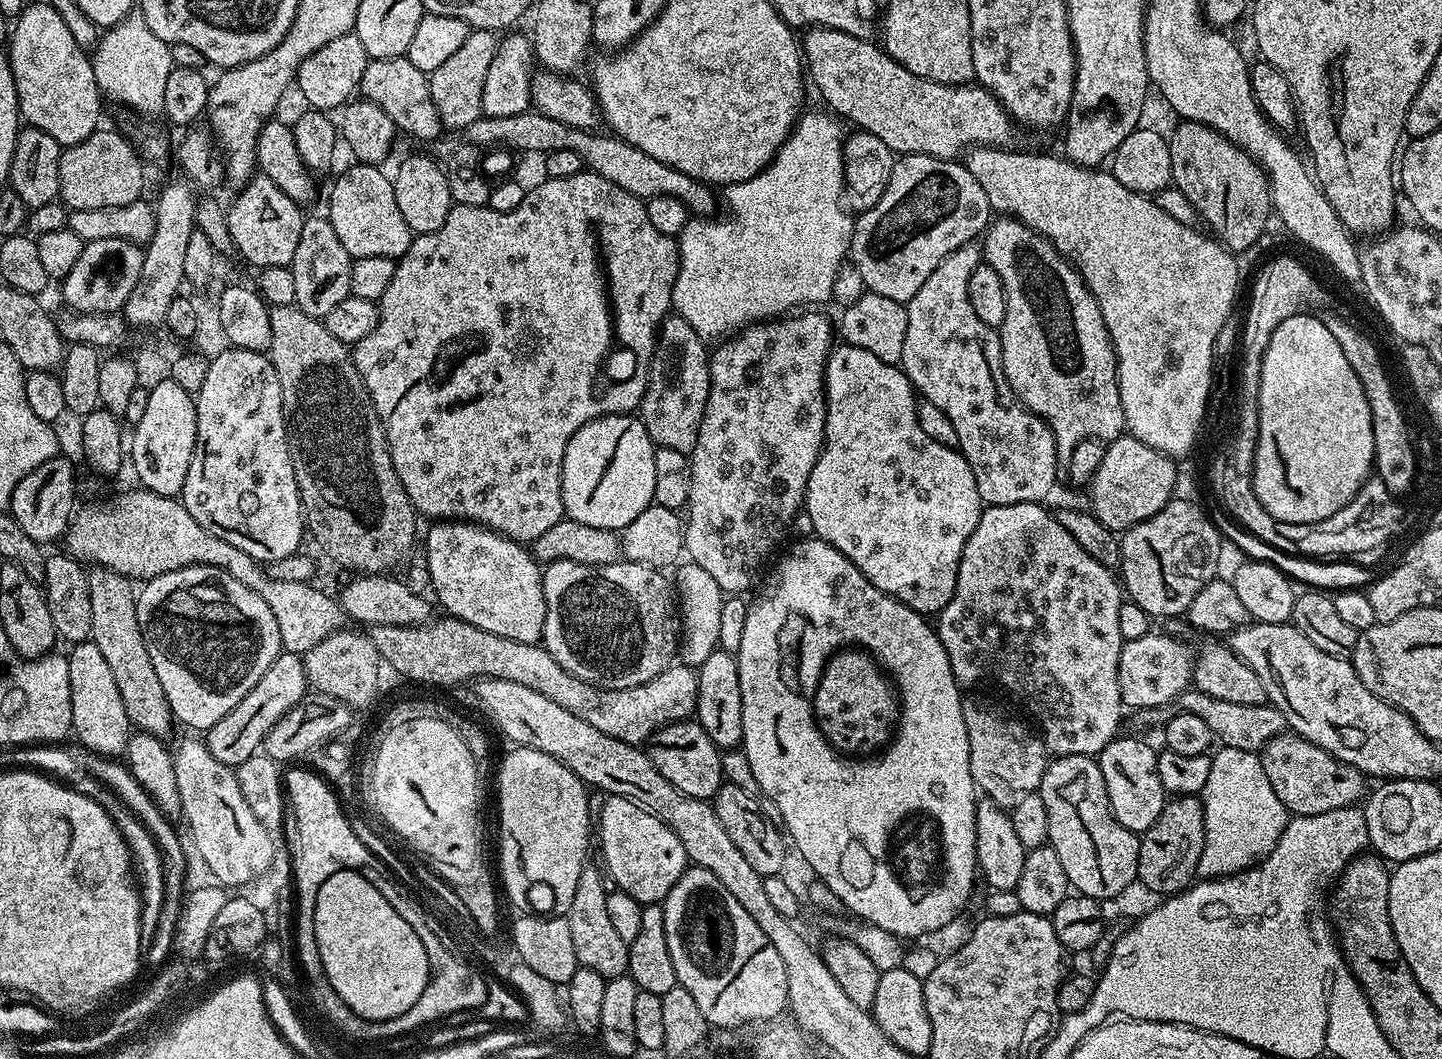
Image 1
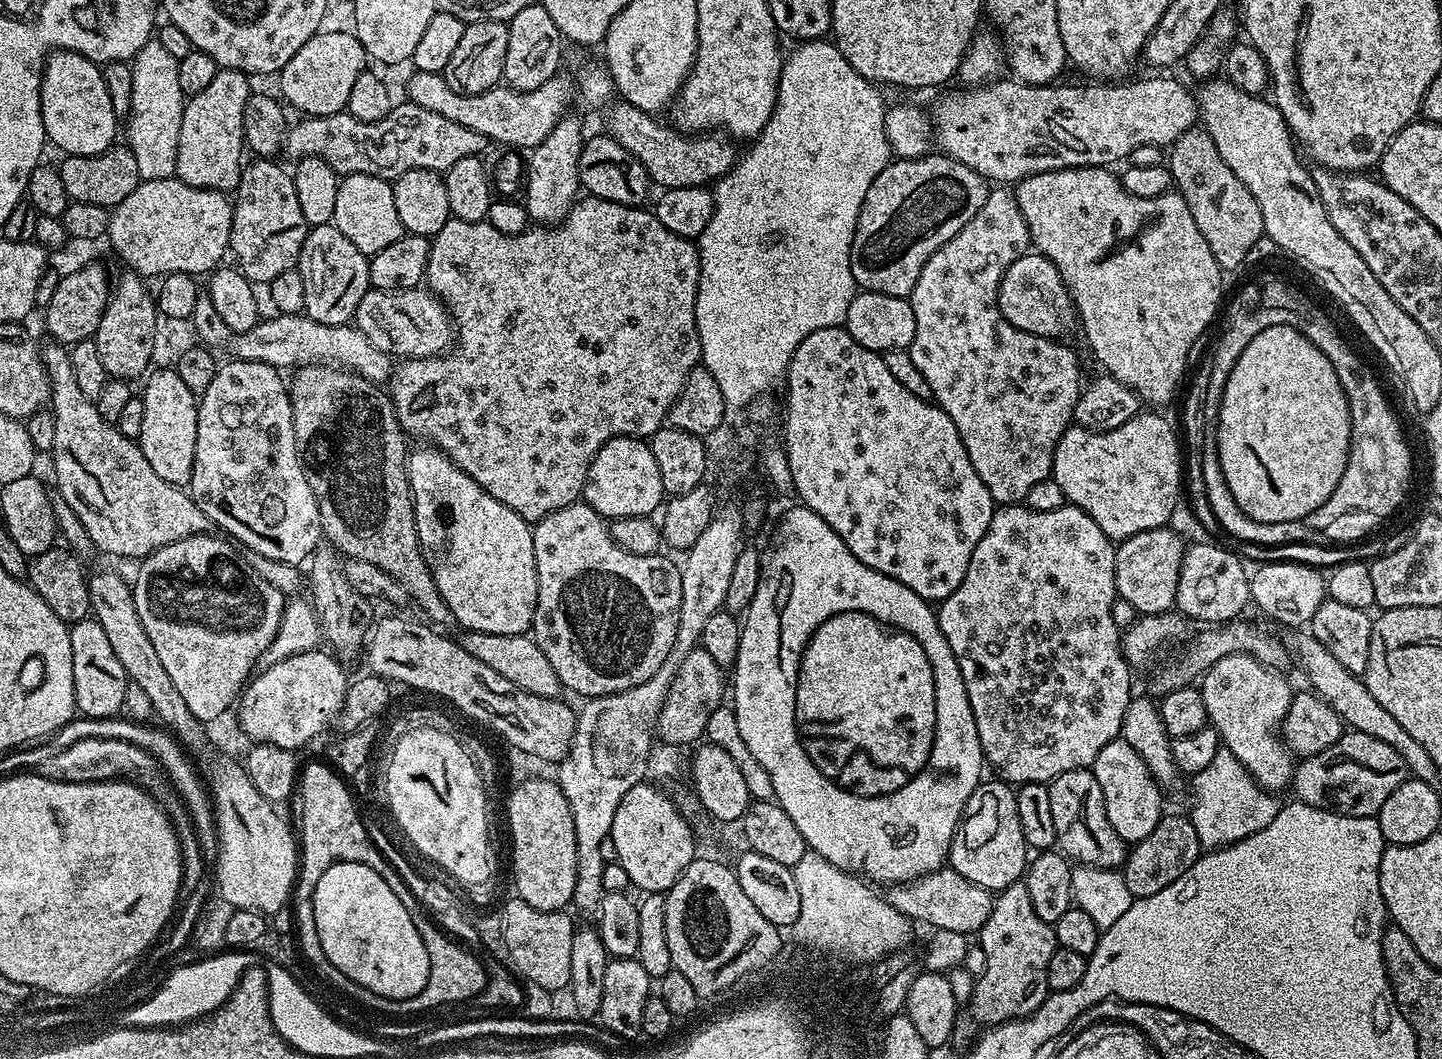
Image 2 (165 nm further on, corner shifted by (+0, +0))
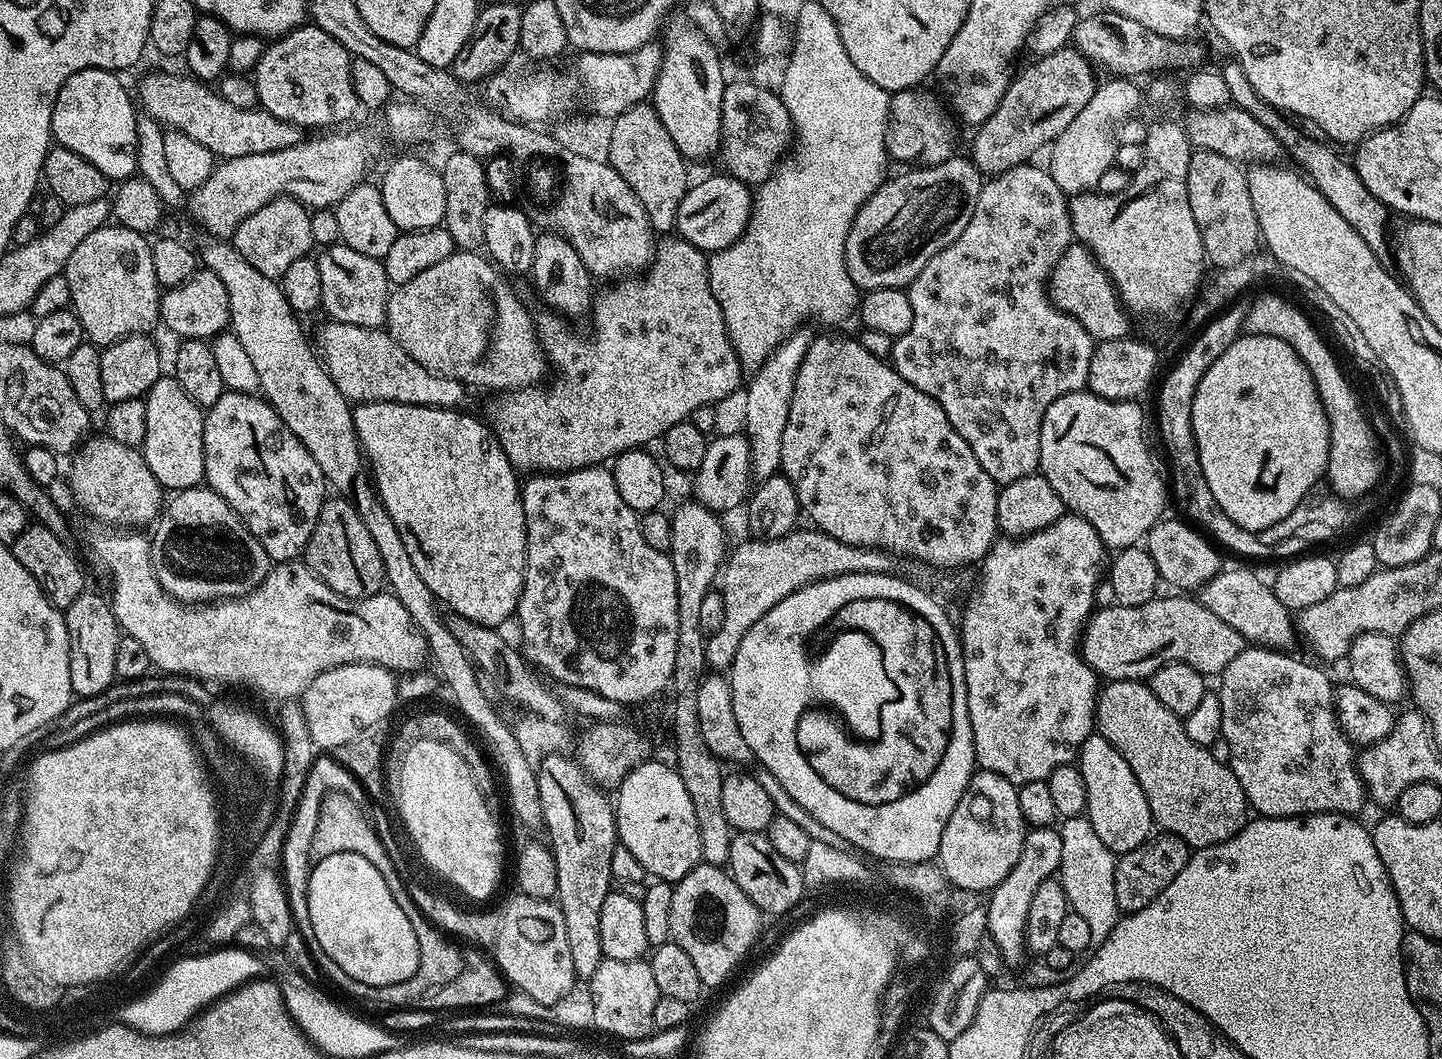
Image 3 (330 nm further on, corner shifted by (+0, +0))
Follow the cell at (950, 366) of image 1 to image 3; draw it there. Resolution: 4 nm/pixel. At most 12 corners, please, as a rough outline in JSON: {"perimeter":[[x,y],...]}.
{"perimeter":[[1047,167],[980,185],[890,363],[997,486],[1040,467],[1094,341],[1048,299]]}

